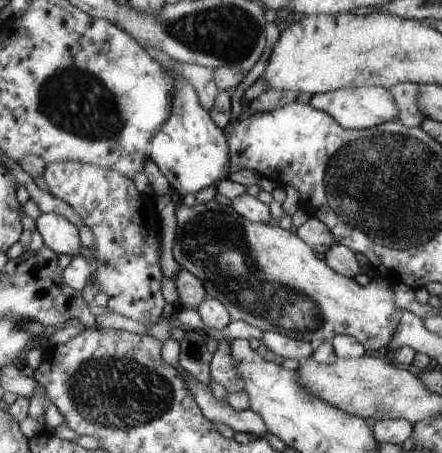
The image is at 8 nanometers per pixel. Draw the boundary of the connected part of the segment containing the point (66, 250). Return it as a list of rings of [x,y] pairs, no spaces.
[[[41,213],[40,217],[36,219],[36,227],[44,240],[44,245],[57,256],[80,256],[82,244],[80,236],[78,236],[79,229],[68,219],[64,219],[62,215]]]

